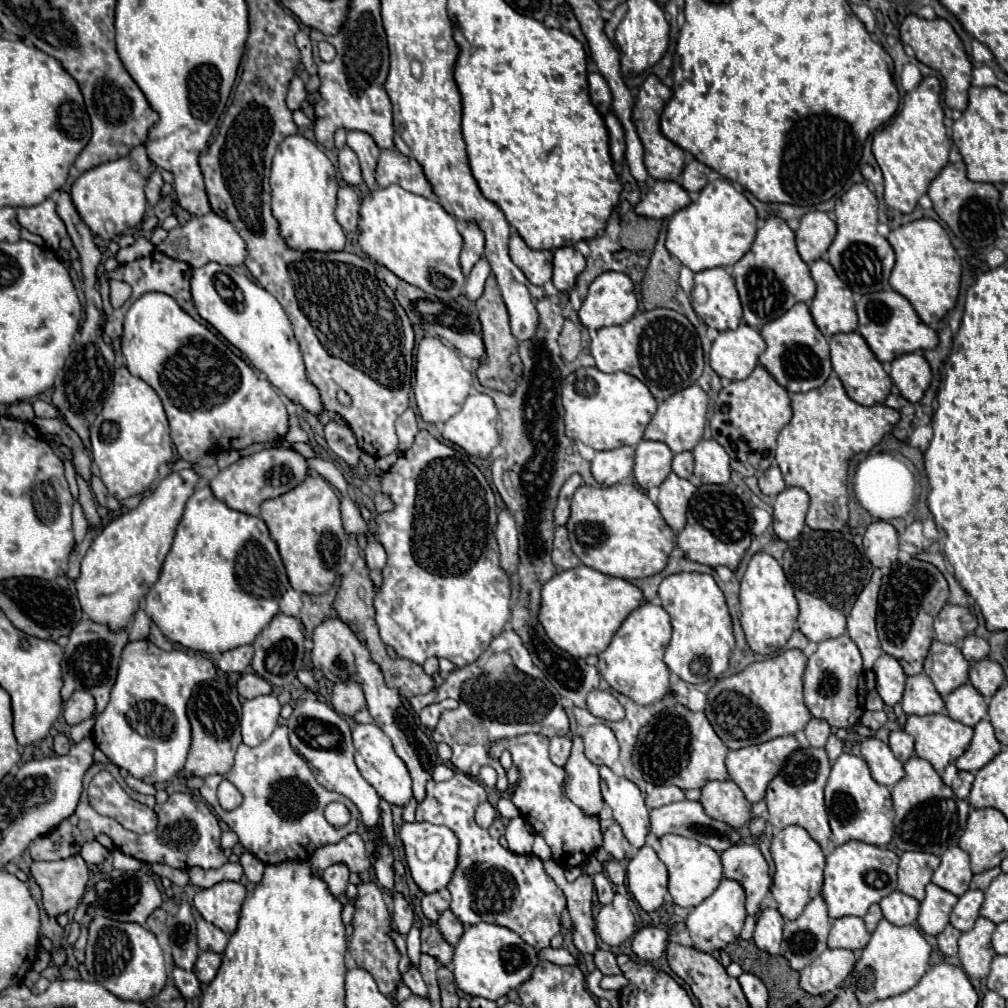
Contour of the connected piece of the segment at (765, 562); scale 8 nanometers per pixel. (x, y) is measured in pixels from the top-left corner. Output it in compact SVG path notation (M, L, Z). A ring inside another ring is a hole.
M754 554L740 586L740 624L748 646L756 654L776 654L786 646L798 618L794 590L786 580L780 564L770 554Z

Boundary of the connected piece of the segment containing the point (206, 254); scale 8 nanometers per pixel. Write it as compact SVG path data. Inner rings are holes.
M208 212L204 216L194 216L184 226L178 226L178 228L170 230L168 238L162 244L158 244L156 250L160 250L162 254L168 254L170 258L188 262L192 268L200 268L208 262L238 266L246 258L246 244L240 238L240 234L236 232L236 228L228 220L220 218L214 212Z

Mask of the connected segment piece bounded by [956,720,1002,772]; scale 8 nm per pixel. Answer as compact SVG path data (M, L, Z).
M980 720L974 726L974 738L966 752L956 760L956 766L966 772L978 772L984 768L998 752L1002 750L1002 744L994 736L994 728L988 720Z

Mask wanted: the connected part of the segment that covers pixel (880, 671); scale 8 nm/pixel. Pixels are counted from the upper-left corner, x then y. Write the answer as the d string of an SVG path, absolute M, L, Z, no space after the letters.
M882 654L874 664L874 674L876 674L876 688L882 700L888 706L898 704L902 700L904 682L906 682L906 674L902 672L898 660L888 654Z

